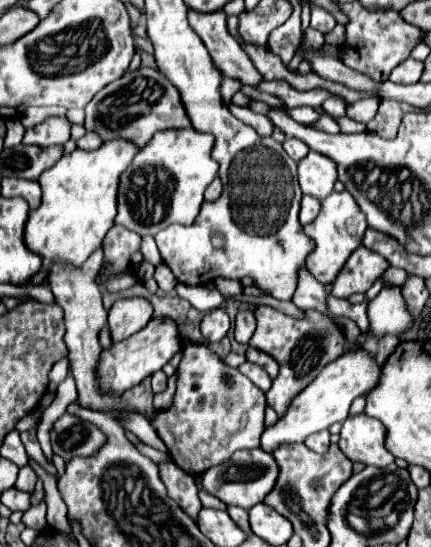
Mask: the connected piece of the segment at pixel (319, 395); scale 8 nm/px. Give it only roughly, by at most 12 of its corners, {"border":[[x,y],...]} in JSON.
{"border":[[363,349],[343,353],[297,395],[261,447],[303,443],[343,423],[381,365]]}

